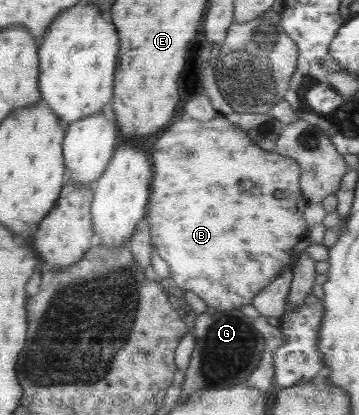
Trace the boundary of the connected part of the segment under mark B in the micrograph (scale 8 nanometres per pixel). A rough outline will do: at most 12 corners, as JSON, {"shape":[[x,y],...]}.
{"shape":[[226,115],[152,146],[170,278],[252,304],[309,226],[296,159]]}

